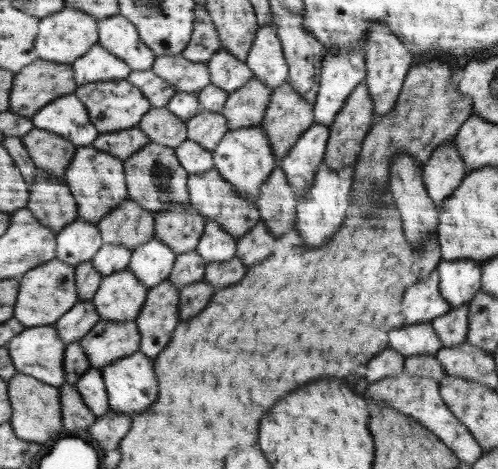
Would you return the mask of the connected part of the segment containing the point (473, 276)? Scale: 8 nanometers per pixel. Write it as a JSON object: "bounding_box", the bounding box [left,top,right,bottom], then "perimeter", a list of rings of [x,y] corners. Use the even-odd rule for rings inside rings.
{"bounding_box":[436,260,481,309],"perimeter":[[[441,260],[436,270],[440,273],[441,294],[452,309],[472,302],[481,288],[481,265],[472,260]]]}

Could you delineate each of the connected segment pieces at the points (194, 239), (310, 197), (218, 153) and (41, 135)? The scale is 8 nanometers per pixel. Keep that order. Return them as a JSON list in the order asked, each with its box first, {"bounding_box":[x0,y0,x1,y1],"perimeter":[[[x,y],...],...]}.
[{"bounding_box":[155,206,205,254],"perimeter":[[[188,206],[186,209],[181,207],[171,207],[166,211],[156,215],[156,237],[155,240],[166,244],[176,254],[186,254],[197,249],[197,245],[204,235],[205,217],[198,213],[194,206]]]},{"bounding_box":[295,162,355,248],"perimeter":[[[323,162],[318,168],[313,188],[306,196],[298,197],[295,226],[302,234],[302,240],[306,240],[306,248],[320,248],[328,244],[328,240],[344,224],[344,218],[350,206],[350,196],[352,196],[354,170],[355,168],[350,166],[342,168],[342,171],[333,172],[333,169]]]},{"bounding_box":[212,125,278,204],"perimeter":[[[261,125],[254,126],[254,128],[229,130],[212,151],[212,156],[214,168],[221,174],[222,178],[232,184],[242,198],[254,202],[254,204],[260,197],[262,184],[268,180],[278,162],[269,134]]]},{"bounding_box":[21,128,77,179],"perimeter":[[[36,128],[21,138],[38,171],[53,174],[58,179],[65,177],[65,172],[73,162],[77,150],[72,141]]]}]

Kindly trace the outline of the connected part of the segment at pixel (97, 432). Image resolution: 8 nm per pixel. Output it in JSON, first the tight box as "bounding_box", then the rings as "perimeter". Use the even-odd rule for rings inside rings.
{"bounding_box":[85,411,131,453],"perimeter":[[[106,411],[104,416],[98,416],[87,428],[85,437],[95,446],[100,446],[104,453],[116,450],[120,441],[131,427],[131,417],[126,414],[114,414]],[[98,444],[98,445],[97,445]]]}

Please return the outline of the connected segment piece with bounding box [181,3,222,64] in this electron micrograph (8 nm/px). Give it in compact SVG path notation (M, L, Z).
M205 5L194 8L194 28L192 36L181 52L186 60L208 64L209 60L222 49L218 32Z

